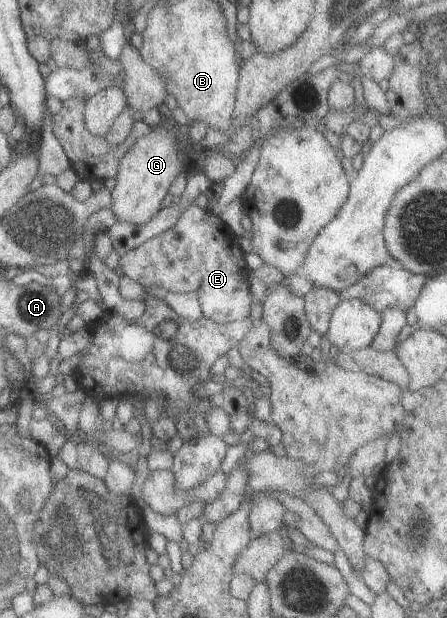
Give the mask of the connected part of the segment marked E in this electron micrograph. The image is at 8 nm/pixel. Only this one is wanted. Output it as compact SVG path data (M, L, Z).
M194 203L182 211L172 227L147 239L138 247L126 251L124 255L119 256L117 264L124 276L133 279L142 287L162 287L167 292L196 294L201 316L217 324L227 324L246 318L249 315L250 305L256 302L249 294L248 269L236 236L218 216Z

